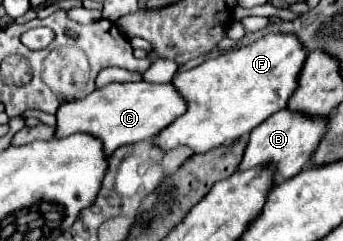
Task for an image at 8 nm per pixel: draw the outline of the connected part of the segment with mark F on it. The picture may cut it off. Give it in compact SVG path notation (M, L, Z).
M271 33L251 45L207 59L191 71L177 73L171 83L183 95L187 111L159 131L153 143L165 147L165 151L189 147L195 153L203 153L251 133L251 129L267 117L287 107L287 99L297 87L297 75L305 57L303 45L293 35Z

